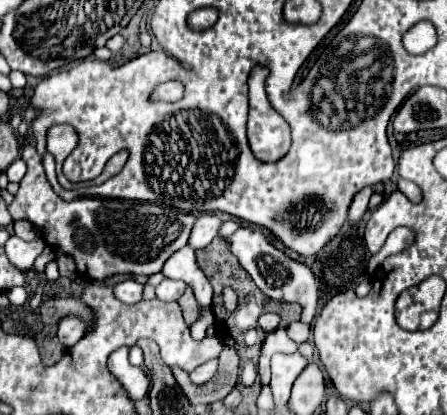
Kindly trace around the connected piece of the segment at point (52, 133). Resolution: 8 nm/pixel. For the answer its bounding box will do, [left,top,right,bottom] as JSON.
[47,125,78,189]

